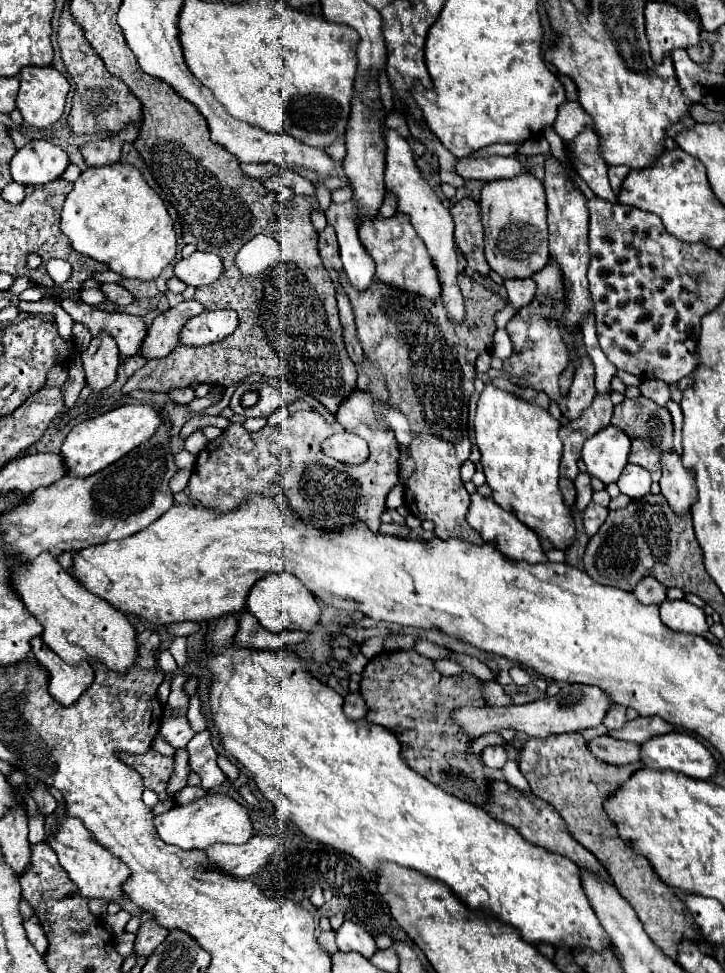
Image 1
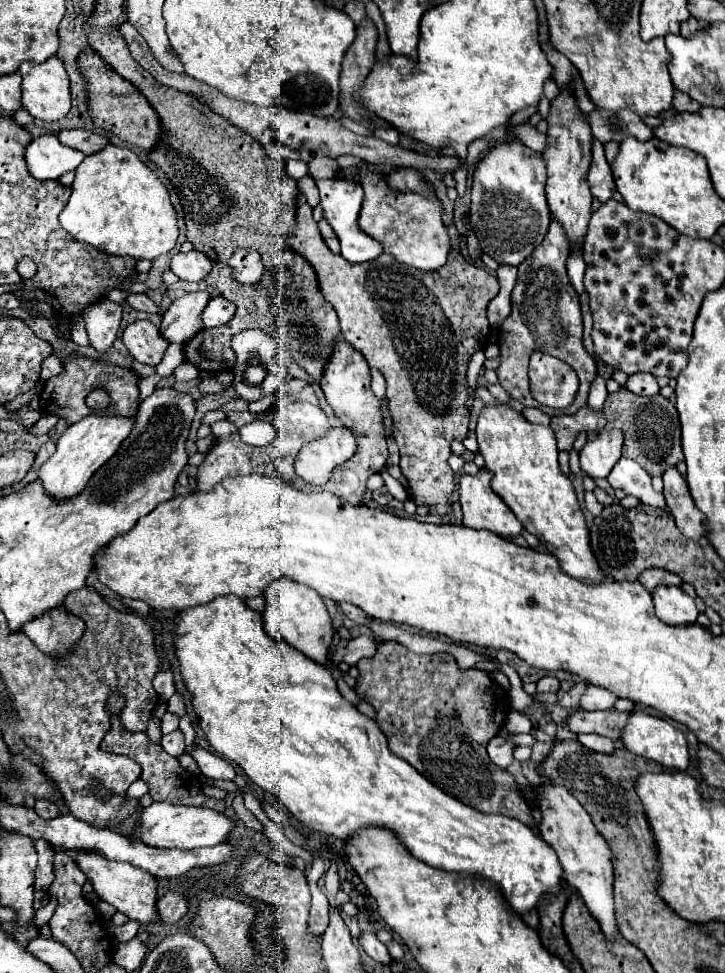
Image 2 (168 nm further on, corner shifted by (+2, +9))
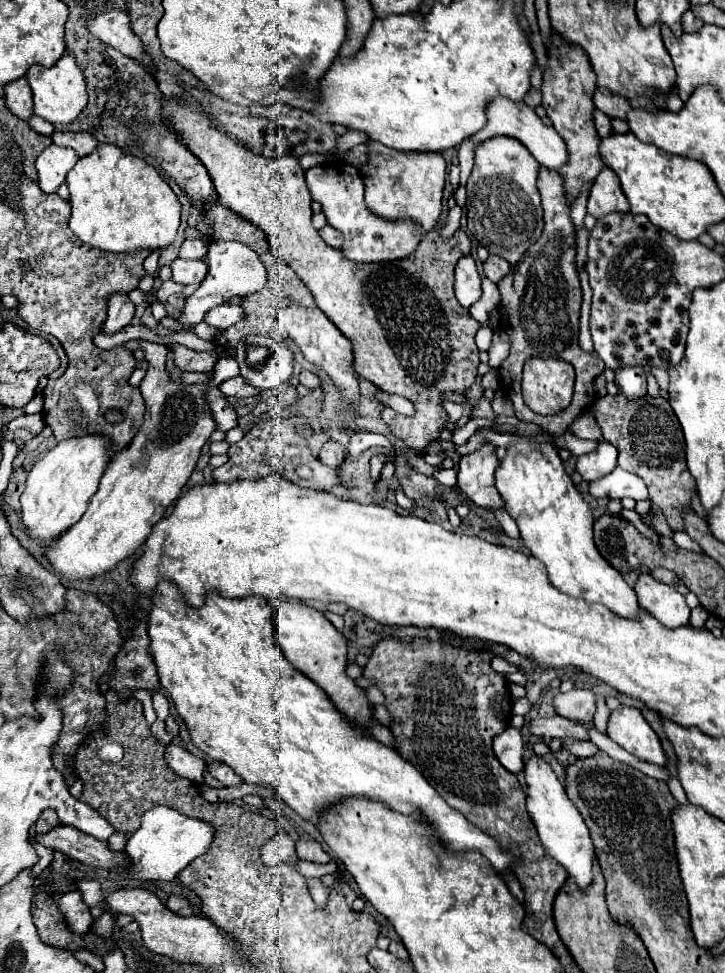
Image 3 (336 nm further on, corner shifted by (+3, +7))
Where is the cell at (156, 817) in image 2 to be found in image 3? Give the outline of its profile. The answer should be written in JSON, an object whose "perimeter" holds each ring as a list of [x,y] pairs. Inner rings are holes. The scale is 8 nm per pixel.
{"perimeter":[[[157,806],[145,812],[141,820],[141,828],[129,838],[125,852],[129,856],[129,866],[123,870],[123,878],[127,880],[151,880],[151,882],[171,882],[177,874],[197,856],[205,854],[213,840],[213,826],[193,820],[189,816],[179,814],[173,808]]]}

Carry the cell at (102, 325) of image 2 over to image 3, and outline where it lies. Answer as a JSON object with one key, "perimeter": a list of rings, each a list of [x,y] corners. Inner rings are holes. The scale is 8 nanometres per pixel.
{"perimeter":[[[111,294],[107,300],[107,320],[103,324],[105,334],[113,334],[119,332],[123,326],[127,326],[131,322],[135,314],[135,304],[129,300],[127,294]]]}

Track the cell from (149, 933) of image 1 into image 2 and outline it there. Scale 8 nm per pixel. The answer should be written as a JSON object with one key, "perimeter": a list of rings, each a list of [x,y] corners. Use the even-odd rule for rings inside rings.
{"perimeter":[[[168,890],[162,898],[156,902],[158,922],[160,924],[174,924],[188,912],[188,902],[184,896],[180,896],[176,890]]]}

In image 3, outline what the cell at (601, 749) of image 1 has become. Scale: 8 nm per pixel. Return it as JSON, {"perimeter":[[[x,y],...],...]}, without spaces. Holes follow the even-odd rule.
{"perimeter":[[[567,740],[563,744],[563,748],[569,754],[573,754],[575,758],[589,758],[589,756],[595,756],[595,752],[597,752],[595,744],[589,742],[589,740]]]}

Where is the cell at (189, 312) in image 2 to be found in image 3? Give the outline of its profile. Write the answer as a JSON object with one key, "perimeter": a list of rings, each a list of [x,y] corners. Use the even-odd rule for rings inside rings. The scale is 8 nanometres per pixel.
{"perimeter":[[[211,242],[207,258],[209,258],[209,272],[207,272],[205,280],[201,282],[201,286],[187,298],[183,316],[179,318],[179,322],[187,324],[187,326],[199,324],[203,320],[203,316],[215,306],[221,306],[235,298],[245,298],[249,294],[259,292],[267,282],[267,272],[265,272],[265,266],[261,264],[257,252],[249,250],[241,242]]]}

